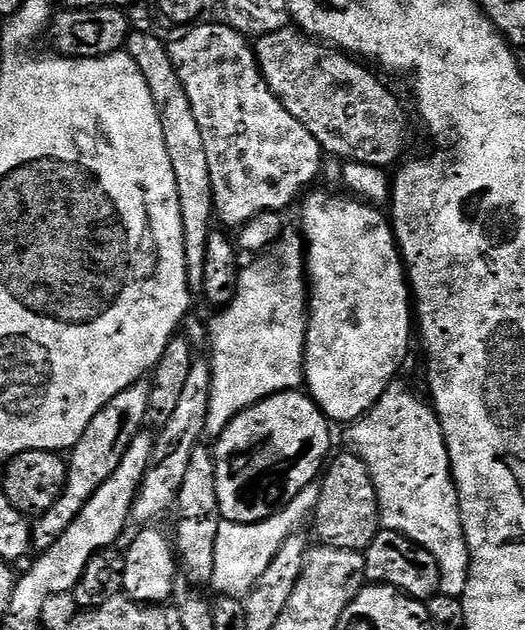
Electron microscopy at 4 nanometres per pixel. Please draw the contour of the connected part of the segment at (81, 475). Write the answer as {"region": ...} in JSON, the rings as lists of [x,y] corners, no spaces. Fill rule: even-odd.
{"region":[[[142,380],[131,388],[119,392],[115,400],[111,400],[98,414],[87,424],[87,432],[74,444],[67,461],[67,484],[63,488],[63,496],[51,504],[47,513],[40,515],[31,526],[31,546],[34,551],[40,552],[51,548],[67,528],[71,528],[71,520],[83,512],[83,504],[91,500],[91,496],[119,468],[119,460],[123,460],[123,452],[127,452],[127,444],[136,434],[142,433],[149,417],[149,388],[150,383]],[[142,425],[142,426],[141,426]]]}

